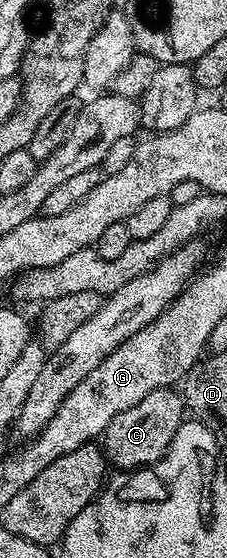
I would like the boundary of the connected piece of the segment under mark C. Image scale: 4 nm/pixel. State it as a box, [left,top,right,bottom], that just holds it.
[103,388,186,471]

